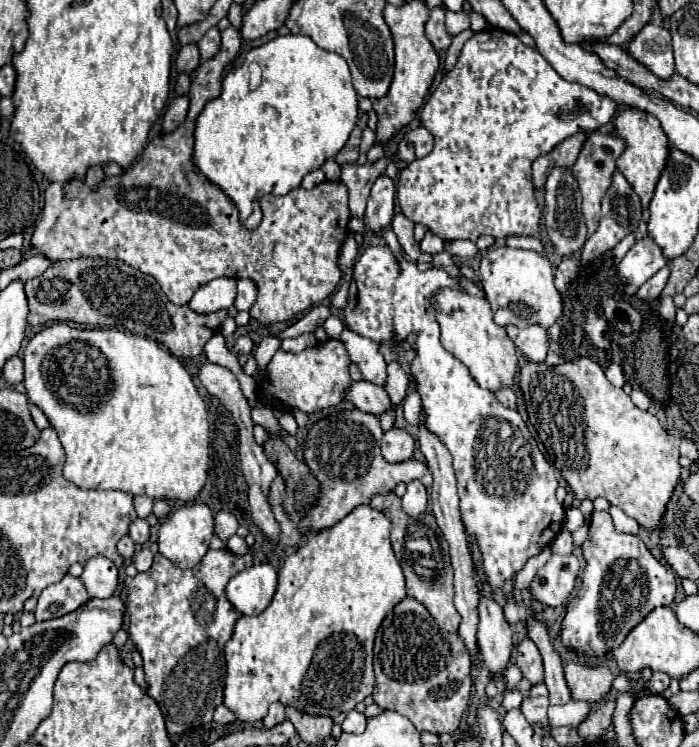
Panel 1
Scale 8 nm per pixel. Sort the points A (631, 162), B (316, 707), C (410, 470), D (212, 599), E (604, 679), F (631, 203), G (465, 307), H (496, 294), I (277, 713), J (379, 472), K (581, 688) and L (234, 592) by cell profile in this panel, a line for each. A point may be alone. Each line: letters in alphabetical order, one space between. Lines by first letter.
A
B
C J
D
E K
F
G
H
I
L

